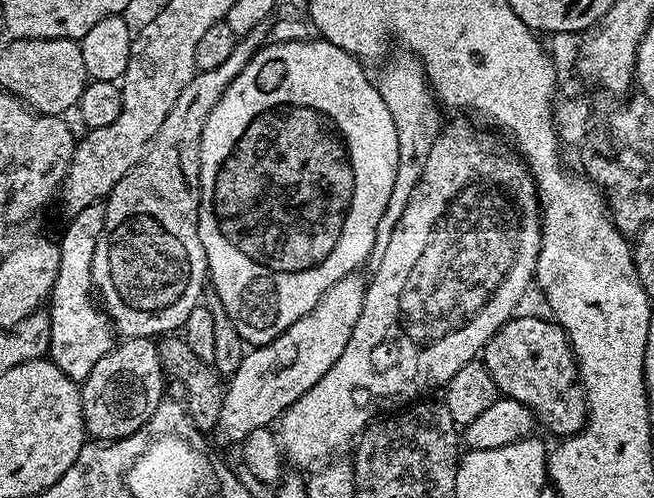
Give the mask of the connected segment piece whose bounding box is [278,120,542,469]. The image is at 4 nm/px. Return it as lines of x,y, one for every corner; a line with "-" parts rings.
456,120
449,128
447,125
441,131
440,137
430,146
426,166
422,170
418,186
414,188
414,194
410,198
410,202
406,204
402,218
396,221
394,227
389,231
393,232
389,234
388,245
385,246
384,253
380,256
380,265
373,270
372,276
370,275
366,298
362,302
362,315
354,326
354,334
350,334
350,342
346,342
346,350
342,350
342,358
338,358
338,362
334,362
334,366
330,366
330,370
326,370
326,374
322,374
322,378
318,378
316,385
306,394
302,394
302,398
298,398
298,402
291,404
278,421
278,435
282,451
291,463
293,460
294,463
311,469
313,466
323,465
325,462
339,457
344,454
347,448
349,451
350,445
357,439
358,434
372,423
377,413
385,411
385,409
383,410
384,400
390,407
388,409
392,410
397,406
407,405
409,402
423,397
428,394
423,394
423,392
428,392
431,388
443,389
450,382
450,378
454,378
454,374
458,374
458,370
462,370
462,366
466,366
483,353
492,335
506,321
517,315
519,308
516,307
519,306
524,291
530,286
533,287
536,275
536,263
542,242
540,199
536,193
536,181
533,180
532,173
528,171
528,165
520,153
509,147
507,143
504,145
499,140
501,137
495,131
487,131
483,132
482,129
475,128
474,125
467,124
464,120

